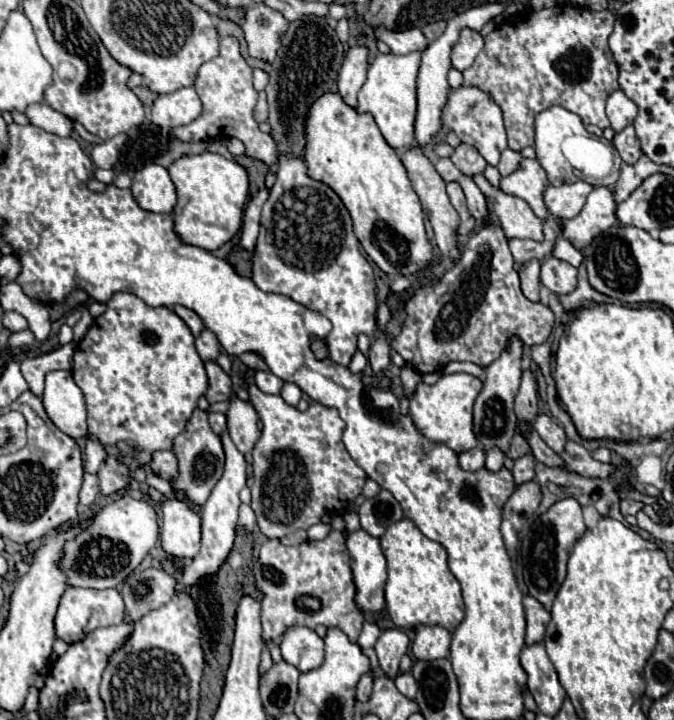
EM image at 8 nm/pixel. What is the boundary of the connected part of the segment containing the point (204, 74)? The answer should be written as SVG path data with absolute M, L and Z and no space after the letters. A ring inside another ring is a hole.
M233 36L221 40L219 56L205 62L199 68L199 76L195 80L195 90L203 102L203 114L181 128L175 128L175 136L183 142L197 140L227 140L239 138L247 146L247 156L265 162L271 166L277 162L277 146L269 134L263 134L253 118L253 108L257 104L257 90L253 88L253 68L239 54L239 42Z

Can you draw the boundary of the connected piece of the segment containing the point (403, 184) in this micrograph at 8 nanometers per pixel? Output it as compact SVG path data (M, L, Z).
M329 92L325 94L325 98L319 98L313 104L313 110L309 110L309 122L305 122L305 140L305 162L309 168L309 176L325 182L343 200L353 218L355 236L359 238L367 256L391 278L411 276L429 268L433 260L433 244L429 242L423 226L423 210L419 198L407 178L407 170L397 152L385 142L385 138L381 138L373 116L357 114L355 108L341 102L341 96L337 92Z

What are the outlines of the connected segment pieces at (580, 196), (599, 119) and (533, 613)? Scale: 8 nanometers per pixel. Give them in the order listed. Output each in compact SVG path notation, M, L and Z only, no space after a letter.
M575 182L575 184L565 184L565 186L549 186L545 190L545 204L549 212L557 218L573 218L581 212L587 194L593 190L591 184L587 182Z
M571 4L517 16L485 36L485 48L475 64L463 72L465 86L477 86L491 94L503 110L503 122L511 150L533 146L537 112L549 106L563 106L577 114L583 124L607 128L605 102L617 90L617 64L607 46L615 16L609 10L593 12Z
M525 596L523 598L523 608L525 608L525 616L527 616L527 638L525 644L537 644L543 640L545 628L549 624L551 614L533 598L533 596Z

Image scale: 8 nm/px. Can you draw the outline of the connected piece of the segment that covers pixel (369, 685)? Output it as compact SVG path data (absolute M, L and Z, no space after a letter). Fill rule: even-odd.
M371 674L361 676L361 680L357 684L357 700L367 702L369 696L371 696L371 690L373 690L373 676Z

